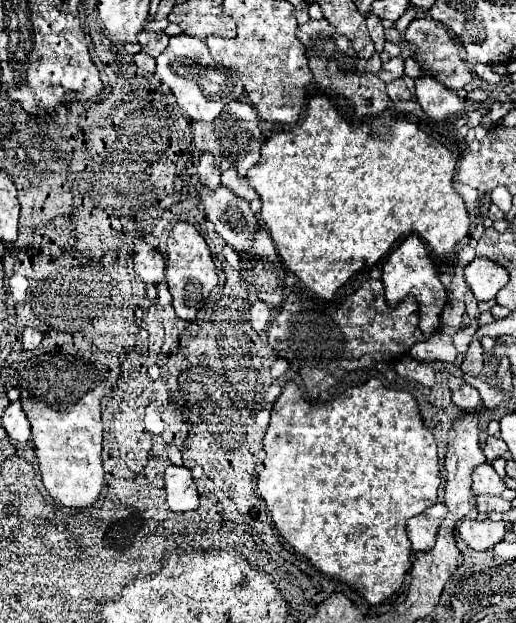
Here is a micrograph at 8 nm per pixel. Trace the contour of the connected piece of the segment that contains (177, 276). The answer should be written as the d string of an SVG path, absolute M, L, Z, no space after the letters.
M175 223L171 233L169 233L169 241L167 241L167 285L169 291L173 295L173 309L175 313L185 319L185 321L193 321L199 313L199 305L201 305L201 293L207 293L205 287L213 289L213 285L217 285L217 269L213 265L211 253L207 249L205 239L199 235L199 231L191 225L191 223Z

